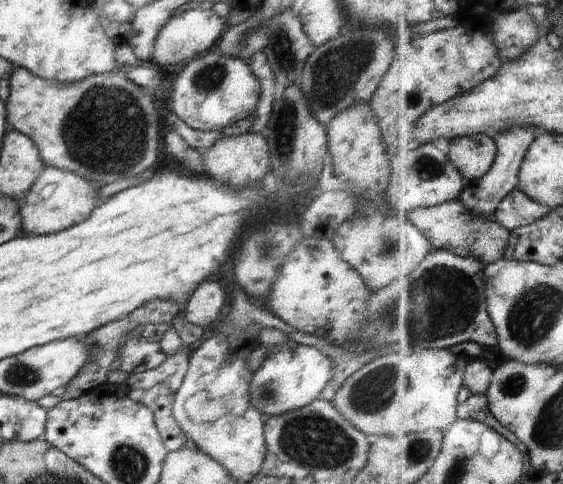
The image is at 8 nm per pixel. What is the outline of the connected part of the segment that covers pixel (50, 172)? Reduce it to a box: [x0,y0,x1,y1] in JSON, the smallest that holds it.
[19,165,100,234]

